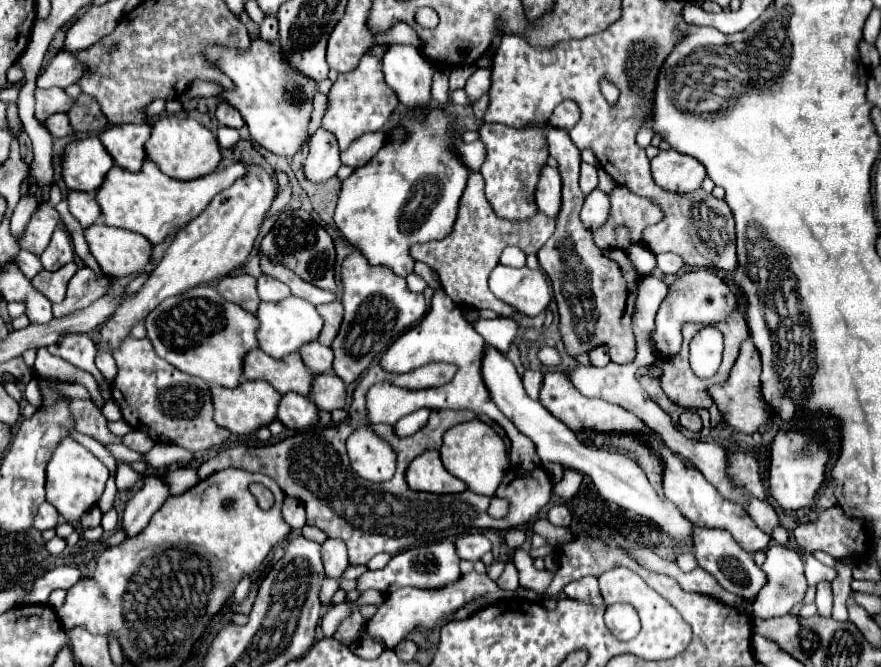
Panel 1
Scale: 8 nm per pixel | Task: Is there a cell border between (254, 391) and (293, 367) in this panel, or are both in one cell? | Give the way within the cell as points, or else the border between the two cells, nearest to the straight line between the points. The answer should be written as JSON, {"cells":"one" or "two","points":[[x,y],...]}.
{"cells":"two","points":[[243,379],[251,381],[266,381],[268,382],[268,384],[271,384],[278,392],[280,392],[280,394],[283,395]]}

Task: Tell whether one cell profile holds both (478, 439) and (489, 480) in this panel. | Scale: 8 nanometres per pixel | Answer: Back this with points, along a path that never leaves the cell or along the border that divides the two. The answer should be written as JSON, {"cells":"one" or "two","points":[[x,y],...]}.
{"cells":"one","points":[[483,453],[494,471]]}

